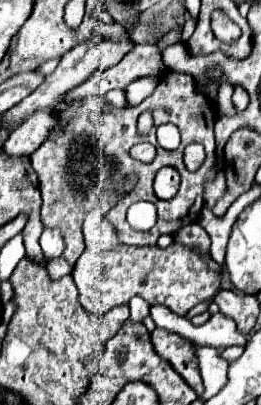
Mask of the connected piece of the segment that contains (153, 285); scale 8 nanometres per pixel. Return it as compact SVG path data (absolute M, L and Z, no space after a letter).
M90 211L84 219L84 239L86 249L76 261L74 279L80 289L82 305L96 315L104 315L110 309L128 303L134 295L140 295L150 305L160 303L176 315L186 315L194 305L206 303L220 289L220 273L210 271L192 249L180 243L172 243L166 249L160 249L158 245L126 245L118 239L114 225L100 219L98 211Z

